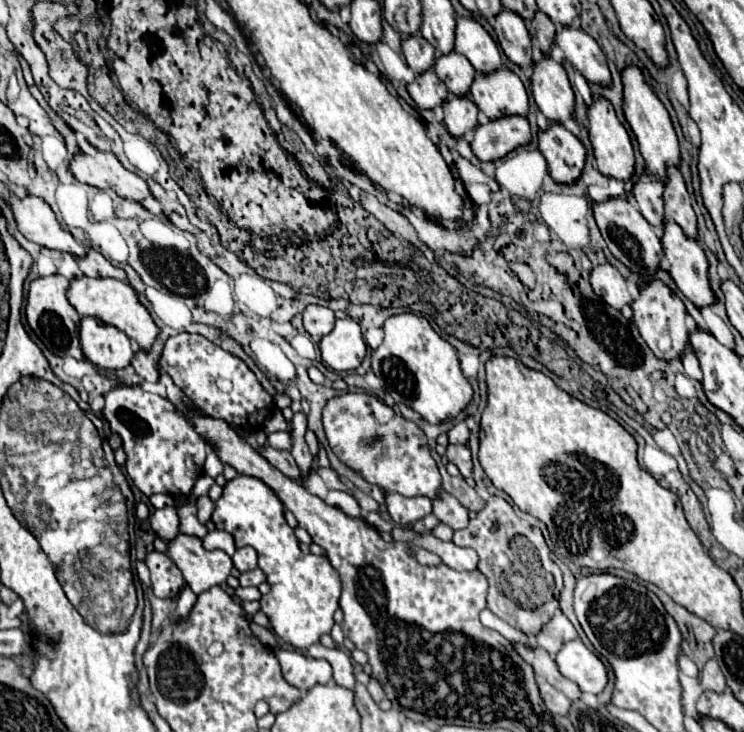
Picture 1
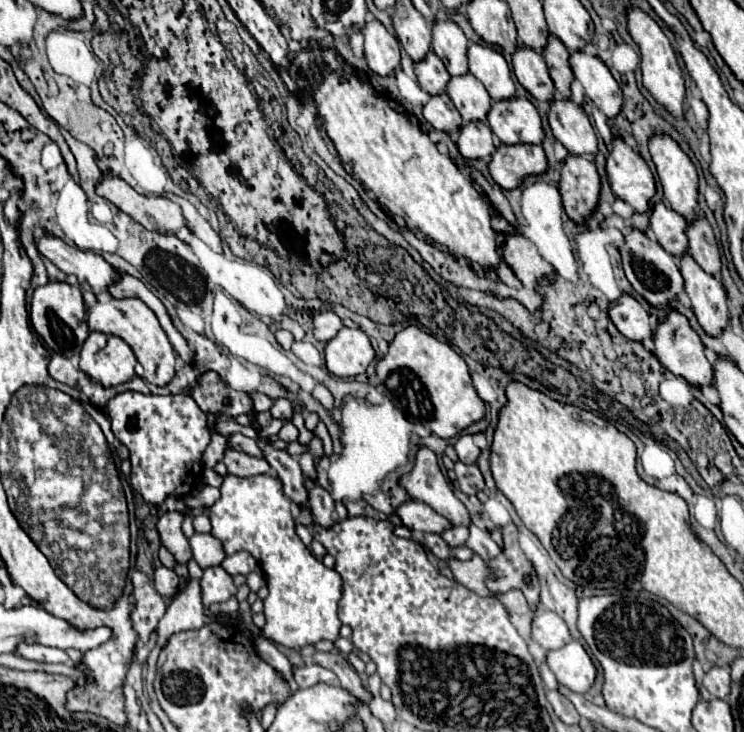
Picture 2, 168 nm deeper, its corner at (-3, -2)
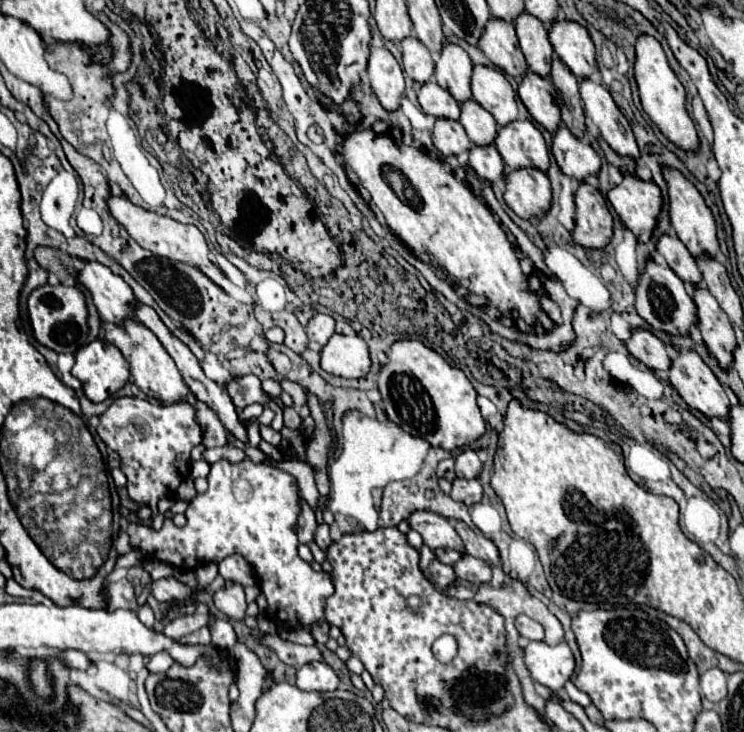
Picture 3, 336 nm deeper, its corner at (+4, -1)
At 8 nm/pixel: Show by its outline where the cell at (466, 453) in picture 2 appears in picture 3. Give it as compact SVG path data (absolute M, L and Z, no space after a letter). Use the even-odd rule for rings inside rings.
M464 449L456 457L456 475L460 479L478 479L482 473L482 463L472 449Z

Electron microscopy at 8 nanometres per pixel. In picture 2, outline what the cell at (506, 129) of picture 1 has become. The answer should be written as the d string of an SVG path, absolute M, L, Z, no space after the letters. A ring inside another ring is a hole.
M497 144L489 160L489 172L501 188L517 188L529 174L547 170L545 154L539 144Z

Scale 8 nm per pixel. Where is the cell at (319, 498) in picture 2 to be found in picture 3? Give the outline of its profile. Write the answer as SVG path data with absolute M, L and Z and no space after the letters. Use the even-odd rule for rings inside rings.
M318 525L316 529L316 535L314 535L314 541L316 545L326 553L326 549L332 545L332 539L330 539L330 531L328 531L328 525Z

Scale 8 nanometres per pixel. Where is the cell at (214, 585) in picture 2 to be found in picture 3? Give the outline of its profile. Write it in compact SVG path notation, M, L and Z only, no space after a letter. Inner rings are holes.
M234 583L230 589L222 587L214 595L214 605L232 621L242 621L246 615L246 597L244 587Z

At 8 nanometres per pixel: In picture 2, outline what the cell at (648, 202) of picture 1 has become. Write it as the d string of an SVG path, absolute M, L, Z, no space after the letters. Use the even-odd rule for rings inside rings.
M655 202L649 218L649 228L653 230L657 242L677 258L687 252L687 236L685 236L687 220L671 210L665 202Z

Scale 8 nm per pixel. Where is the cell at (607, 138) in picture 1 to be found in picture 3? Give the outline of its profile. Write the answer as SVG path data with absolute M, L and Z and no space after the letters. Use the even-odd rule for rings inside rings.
M624 175L624 181L608 193L608 199L638 241L648 241L652 237L664 203L654 181L646 183L634 175Z

